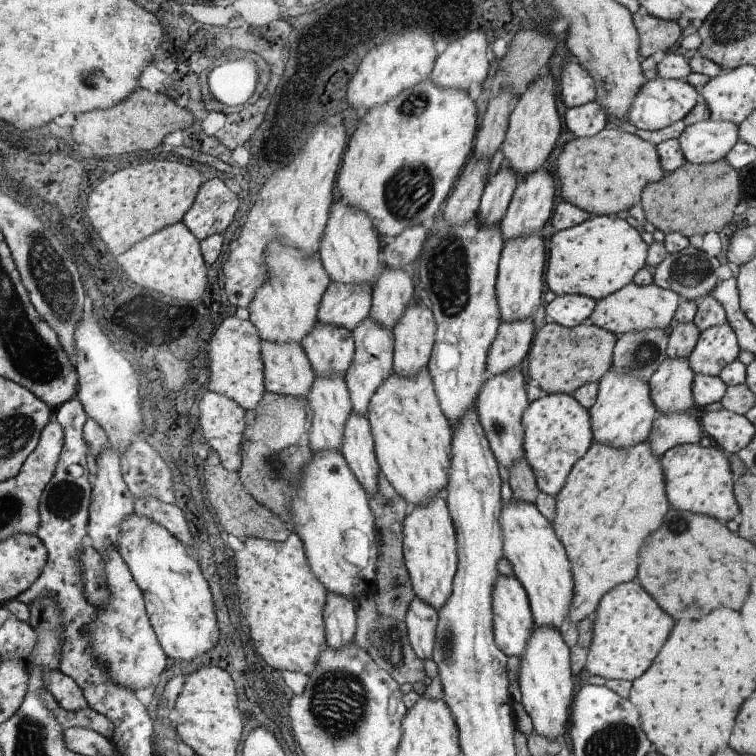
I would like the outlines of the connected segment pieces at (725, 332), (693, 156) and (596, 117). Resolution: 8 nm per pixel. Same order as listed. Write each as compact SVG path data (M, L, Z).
M726 323L700 332L689 366L695 374L719 376L719 373L737 359L740 352L737 337Z
M709 119L687 125L677 139L690 163L714 163L725 159L726 154L739 142L738 128L732 122Z
M598 100L571 107L564 116L566 126L575 137L594 137L606 129L608 114Z

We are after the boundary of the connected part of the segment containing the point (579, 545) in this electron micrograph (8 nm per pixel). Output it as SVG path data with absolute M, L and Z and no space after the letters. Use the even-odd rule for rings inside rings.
M648 439L629 448L610 447L594 441L589 453L573 467L566 485L555 500L557 506L552 524L565 546L575 578L575 598L570 621L579 623L598 609L607 593L636 578L640 562L638 552L648 544L648 538L662 526L664 516L669 512L663 460L651 450Z

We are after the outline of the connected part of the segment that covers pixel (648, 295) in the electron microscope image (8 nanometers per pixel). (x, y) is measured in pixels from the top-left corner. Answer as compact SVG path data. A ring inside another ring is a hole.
M631 283L624 286L610 297L596 300L596 309L589 317L592 325L612 331L620 336L631 331L646 331L647 329L664 329L676 317L679 295L669 289L662 289L656 284L639 286Z

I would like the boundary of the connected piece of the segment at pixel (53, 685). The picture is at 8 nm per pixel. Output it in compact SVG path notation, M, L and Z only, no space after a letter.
M59 669L47 675L47 688L55 702L68 713L76 713L89 708L78 684Z

